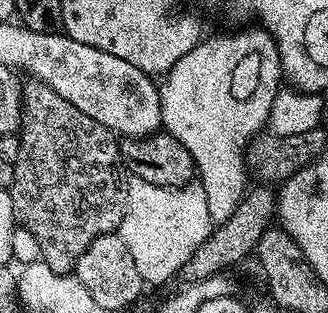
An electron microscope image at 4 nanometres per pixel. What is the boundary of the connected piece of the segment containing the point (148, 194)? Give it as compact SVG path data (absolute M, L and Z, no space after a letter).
M139 176L127 179L125 216L118 235L128 246L140 278L147 285L162 284L176 276L213 229L207 194L200 184L172 188L155 186Z

